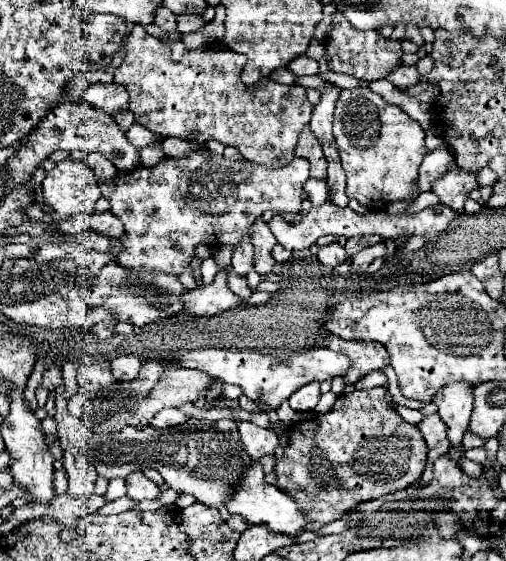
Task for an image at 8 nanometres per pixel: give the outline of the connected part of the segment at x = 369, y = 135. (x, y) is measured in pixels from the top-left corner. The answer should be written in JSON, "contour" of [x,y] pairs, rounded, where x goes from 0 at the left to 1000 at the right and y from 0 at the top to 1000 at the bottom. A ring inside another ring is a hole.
{"contour":[[[723,155],[676,159],[660,198],[660,244],[684,305],[684,348],[731,376],[755,376],[767,362],[826,351],[826,298],[846,273],[838,230],[791,191],[763,184]]]}

